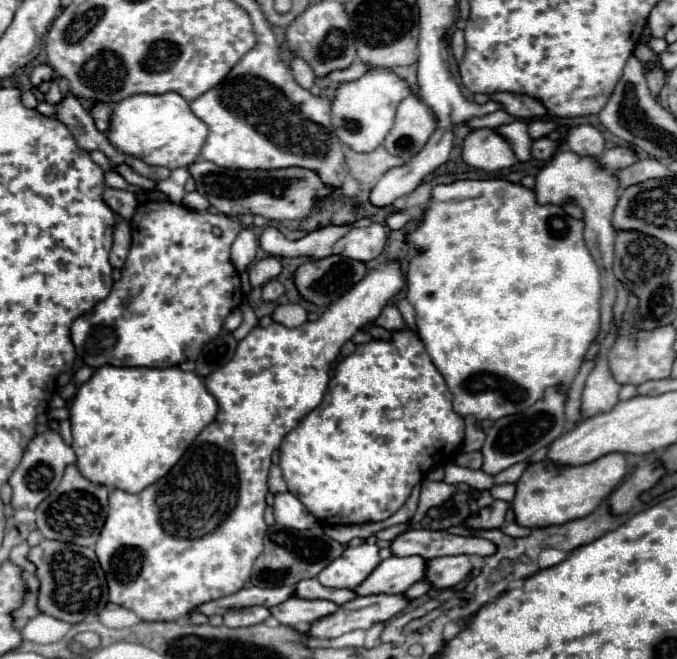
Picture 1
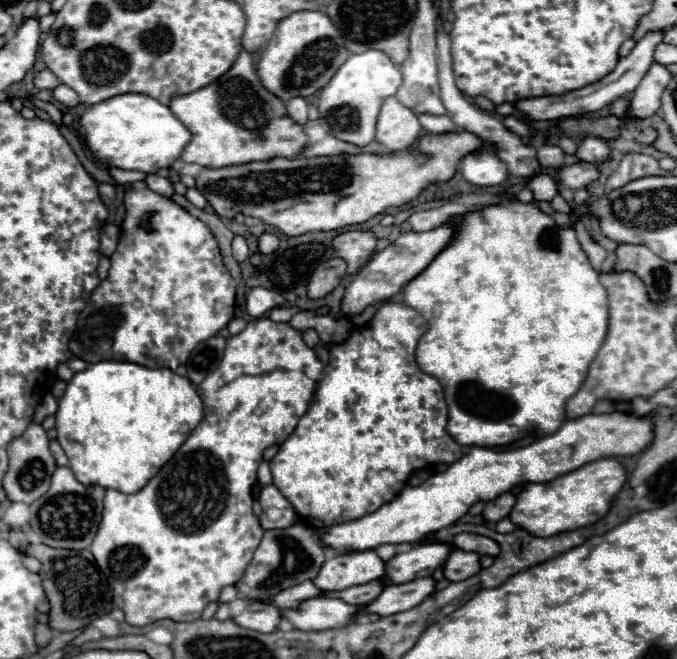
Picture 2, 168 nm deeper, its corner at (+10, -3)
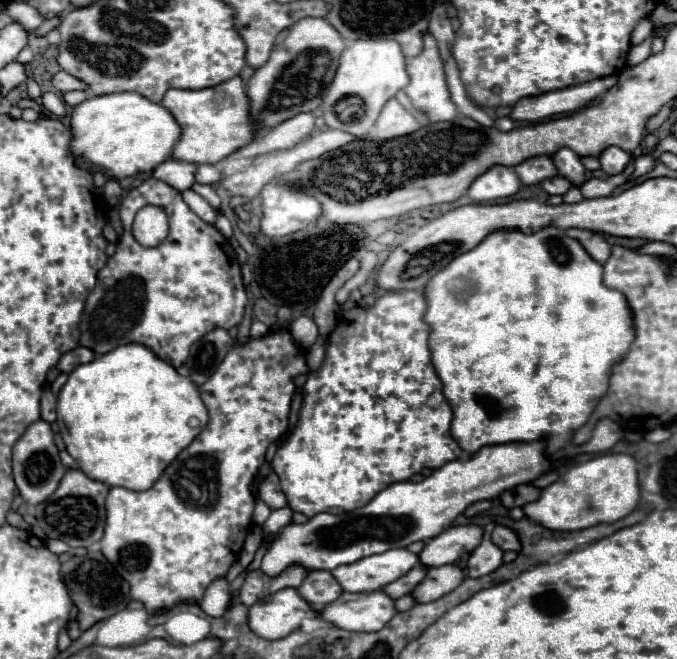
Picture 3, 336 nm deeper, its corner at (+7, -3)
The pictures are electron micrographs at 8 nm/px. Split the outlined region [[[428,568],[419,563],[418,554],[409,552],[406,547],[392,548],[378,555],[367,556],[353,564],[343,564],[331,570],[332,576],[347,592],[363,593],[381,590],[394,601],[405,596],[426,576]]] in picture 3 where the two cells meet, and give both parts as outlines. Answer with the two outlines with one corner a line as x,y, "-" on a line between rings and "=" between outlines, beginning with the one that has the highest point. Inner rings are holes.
406,547
392,548
378,555
367,556
353,564
343,564
331,570
332,576
347,592
379,591
386,584
398,580
419,564
418,554
=
419,563
414,568
411,568
411,571
403,574
398,580
386,584
386,586
383,586
380,590
395,601
411,593
413,588
426,576
427,569
428,568
424,568
421,563

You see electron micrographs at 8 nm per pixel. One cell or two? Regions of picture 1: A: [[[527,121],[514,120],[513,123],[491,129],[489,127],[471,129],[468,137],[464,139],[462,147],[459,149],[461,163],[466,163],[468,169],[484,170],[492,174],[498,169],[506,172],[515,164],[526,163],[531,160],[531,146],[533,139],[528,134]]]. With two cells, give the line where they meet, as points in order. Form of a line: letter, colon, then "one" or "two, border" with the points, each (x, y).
A: two, border (495, 130), (509, 142), (510, 148), (518, 162)

